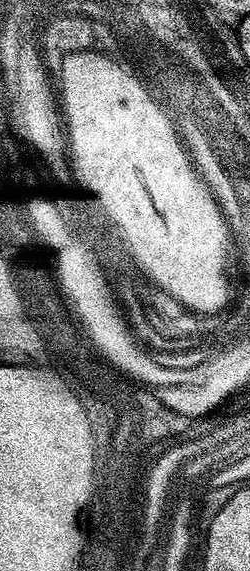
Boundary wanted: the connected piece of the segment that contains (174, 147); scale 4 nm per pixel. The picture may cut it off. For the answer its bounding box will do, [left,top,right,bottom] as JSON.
[65,56,231,309]

